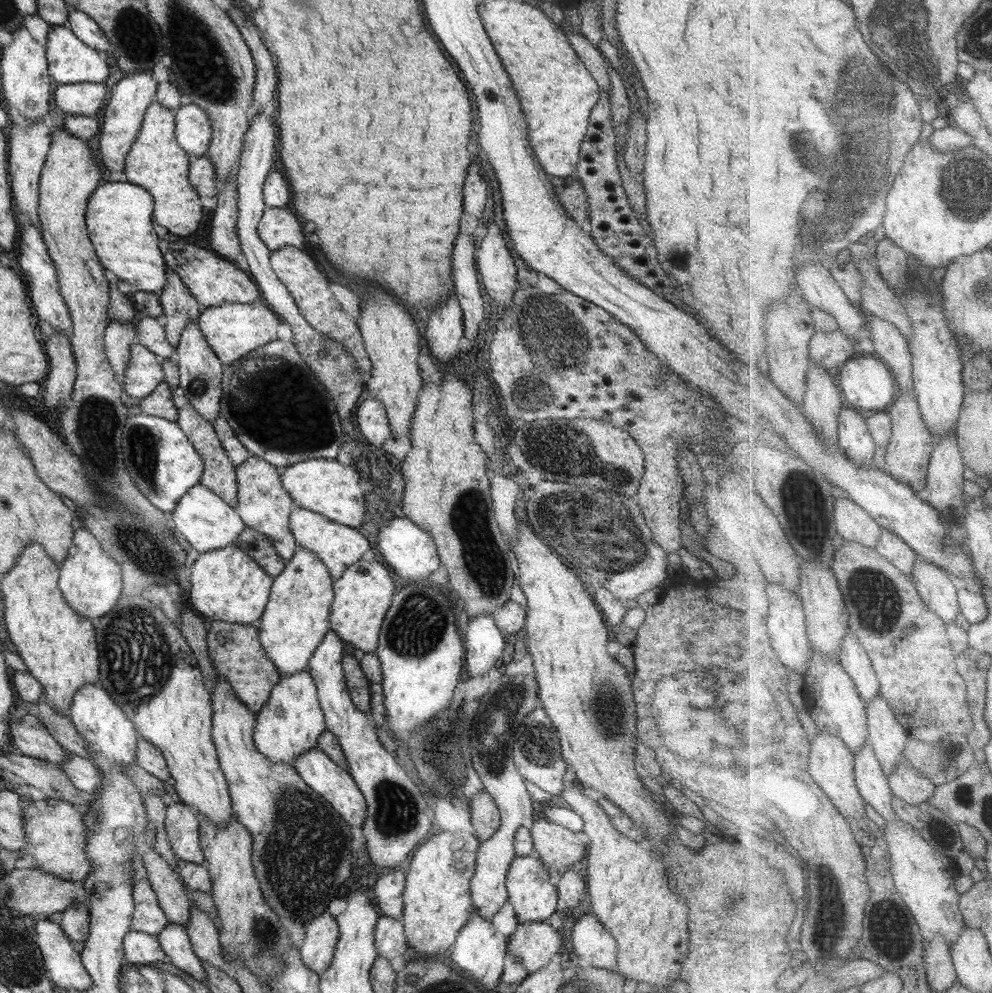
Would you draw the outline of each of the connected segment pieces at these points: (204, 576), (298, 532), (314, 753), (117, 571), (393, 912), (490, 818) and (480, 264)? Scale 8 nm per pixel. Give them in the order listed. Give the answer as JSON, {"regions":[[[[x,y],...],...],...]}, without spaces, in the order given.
{"regions":[[[[232,543],[215,551],[200,553],[192,561],[190,593],[185,602],[195,612],[211,620],[252,625],[260,620],[270,598],[271,577],[240,545]]],[[[295,506],[290,512],[289,528],[298,546],[312,551],[314,555],[318,555],[318,558],[322,559],[324,565],[328,567],[328,572],[333,579],[342,576],[346,568],[358,562],[371,549],[370,542],[358,529],[334,522],[317,512],[302,507]]],[[[314,748],[304,752],[294,760],[294,768],[313,791],[316,791],[326,802],[330,803],[334,810],[338,811],[341,818],[354,827],[363,827],[366,814],[366,799],[352,775],[347,769],[338,767],[322,750]]],[[[86,527],[76,529],[68,555],[59,566],[58,587],[66,603],[78,615],[90,620],[97,619],[110,612],[118,602],[122,586],[122,565],[102,549],[100,541]]],[[[394,870],[392,874],[382,874],[376,882],[372,882],[369,891],[376,894],[374,904],[380,908],[384,915],[392,918],[401,918],[403,914],[403,892],[405,888],[405,875],[402,871]]],[[[483,790],[477,791],[469,804],[472,825],[475,827],[478,842],[492,837],[502,824],[496,801]]],[[[506,232],[486,234],[480,244],[481,253],[477,259],[477,272],[490,298],[500,304],[499,312],[510,309],[514,291],[520,288],[521,283],[517,280],[517,267],[507,236]]]]}

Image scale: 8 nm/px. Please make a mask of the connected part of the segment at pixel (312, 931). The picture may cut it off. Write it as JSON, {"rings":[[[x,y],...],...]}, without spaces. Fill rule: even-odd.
{"rings":[[[328,912],[306,923],[305,938],[300,944],[303,964],[322,976],[330,967],[339,937],[337,920]]]}

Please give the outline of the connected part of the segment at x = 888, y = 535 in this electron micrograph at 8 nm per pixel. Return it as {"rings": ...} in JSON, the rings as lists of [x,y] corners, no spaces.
{"rings":[[[884,529],[877,549],[900,570],[915,579],[914,571],[916,571],[919,552],[914,550],[904,538],[890,529]]]}

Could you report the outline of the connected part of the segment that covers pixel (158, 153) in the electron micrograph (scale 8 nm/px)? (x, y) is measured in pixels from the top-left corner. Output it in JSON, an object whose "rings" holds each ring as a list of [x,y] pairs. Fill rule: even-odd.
{"rings":[[[173,80],[161,82],[156,88],[156,101],[148,106],[138,132],[126,157],[124,172],[130,184],[145,188],[154,196],[154,220],[166,226],[176,238],[192,238],[206,224],[208,213],[202,208],[200,196],[190,183],[188,174],[190,155],[186,153],[175,137],[175,116],[170,109],[181,106],[182,92]]]}

